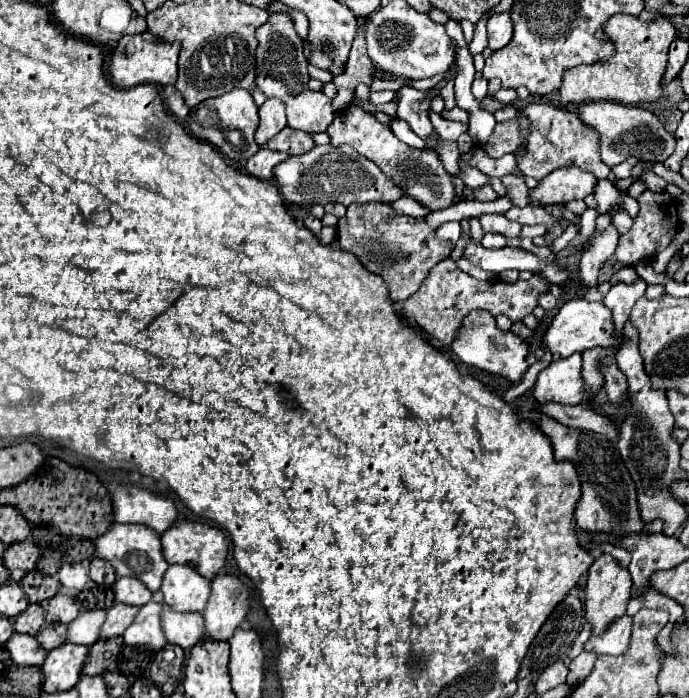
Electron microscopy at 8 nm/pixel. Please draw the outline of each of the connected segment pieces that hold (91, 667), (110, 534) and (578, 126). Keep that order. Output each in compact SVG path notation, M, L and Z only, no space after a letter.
M121 637L95 641L89 647L89 657L87 657L81 673L83 675L101 675L101 673L105 673L107 665L111 663L111 659L121 653L121 645L123 645Z
M113 523L107 529L107 533L99 535L95 539L95 553L97 553L97 557L109 561L119 575L137 577L139 581L143 581L149 591L157 591L161 587L161 579L163 579L163 573L167 569L167 561L163 559L163 553L161 553L159 533L149 529L147 525Z
M527 105L523 113L531 121L531 131L527 137L527 155L519 161L519 169L533 177L543 179L547 173L559 167L579 167L581 171L593 173L597 179L607 177L607 165L601 161L599 153L599 133L587 127L573 111L553 107L553 105Z

